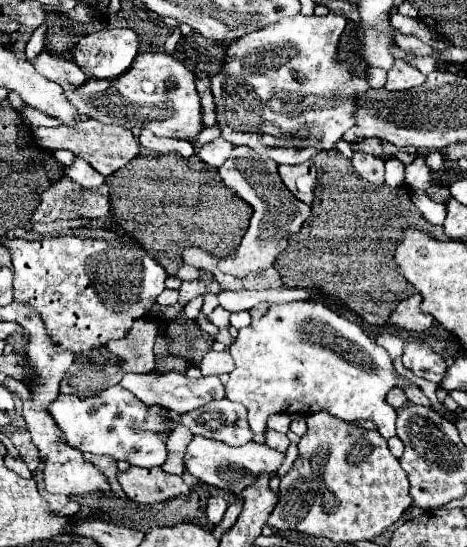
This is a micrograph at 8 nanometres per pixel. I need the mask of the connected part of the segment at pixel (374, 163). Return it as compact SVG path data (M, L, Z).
M354 153L352 155L352 165L358 171L360 177L374 185L384 183L384 161L382 157L372 157L368 153Z

